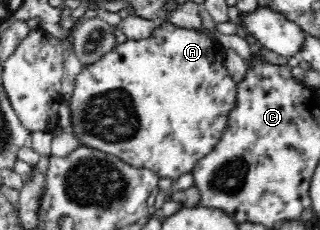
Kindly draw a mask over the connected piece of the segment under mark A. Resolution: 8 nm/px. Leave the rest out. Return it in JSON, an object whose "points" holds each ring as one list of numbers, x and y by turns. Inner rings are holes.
{"points":[[164,21,152,32,150,37,139,40,127,39,114,47,110,53,106,53,106,56,102,57,100,61,96,61,94,65,82,67,80,75,76,77,74,93,68,99,72,121,70,129,78,136,79,144,94,146,104,153,114,154,134,167,149,169,160,178,168,177,174,180,181,175,190,173,196,167,198,161,202,157,206,157,210,151,213,151,218,141,222,139,222,135,224,135,225,129,230,123,230,111,234,110,238,104,238,82,230,77,224,61,226,61,226,48,222,46,222,43,218,43,214,37,210,37,204,29,188,29]]}

